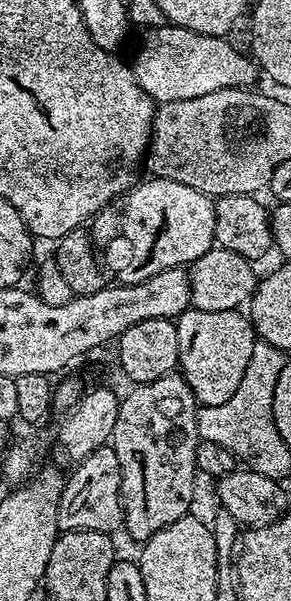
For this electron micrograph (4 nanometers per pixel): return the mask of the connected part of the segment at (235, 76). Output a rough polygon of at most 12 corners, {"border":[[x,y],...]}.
{"border":[[169,23],[130,67],[157,105],[255,85],[231,39]]}

